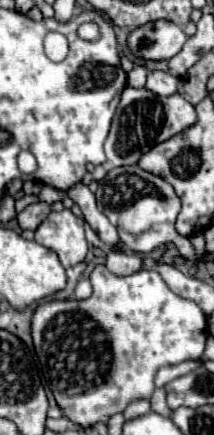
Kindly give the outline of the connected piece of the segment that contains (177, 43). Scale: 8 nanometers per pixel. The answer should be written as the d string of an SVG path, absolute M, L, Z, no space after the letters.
M156 20L138 26L128 36L128 48L132 54L146 60L170 60L182 50L186 38L188 36L184 30L180 26L174 26L174 22Z

